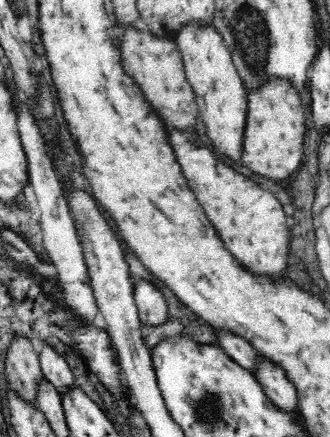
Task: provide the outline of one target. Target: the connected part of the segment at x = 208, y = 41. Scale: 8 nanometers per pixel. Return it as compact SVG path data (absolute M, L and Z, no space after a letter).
M186 23L173 39L180 50L185 74L192 86L208 139L212 141L216 153L230 159L232 163L238 163L243 153L242 141L248 113L247 91L232 63L230 50L223 44L215 25Z

